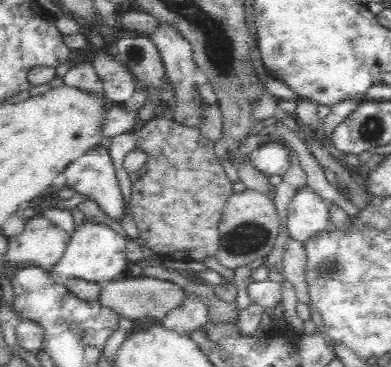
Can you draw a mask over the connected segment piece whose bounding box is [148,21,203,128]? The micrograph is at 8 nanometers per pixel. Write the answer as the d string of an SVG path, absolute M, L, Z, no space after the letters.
M158 21L156 30L148 36L152 39L160 51L167 77L173 84L175 95L177 96L178 110L176 114L170 116L180 124L200 128L203 123L198 119L197 104L192 101L194 96L194 72L196 72L196 63L194 62L190 43L179 33L179 30L167 22Z

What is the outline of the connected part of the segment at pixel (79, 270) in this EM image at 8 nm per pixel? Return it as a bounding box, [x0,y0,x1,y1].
[55,219,129,284]

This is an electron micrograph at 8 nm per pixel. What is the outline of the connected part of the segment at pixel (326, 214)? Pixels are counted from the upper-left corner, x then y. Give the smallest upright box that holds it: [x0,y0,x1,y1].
[287,185,330,242]

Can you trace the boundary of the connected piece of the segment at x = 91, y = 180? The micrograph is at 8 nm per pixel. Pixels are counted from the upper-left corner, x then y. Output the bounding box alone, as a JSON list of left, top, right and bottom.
[66,146,124,220]

